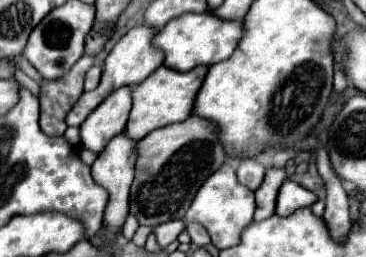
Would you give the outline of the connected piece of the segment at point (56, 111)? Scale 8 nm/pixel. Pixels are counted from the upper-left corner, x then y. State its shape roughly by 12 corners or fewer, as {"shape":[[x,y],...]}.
{"shape":[[81,56],[57,80],[39,82],[39,126],[63,136],[65,116],[83,92],[93,56]]}

